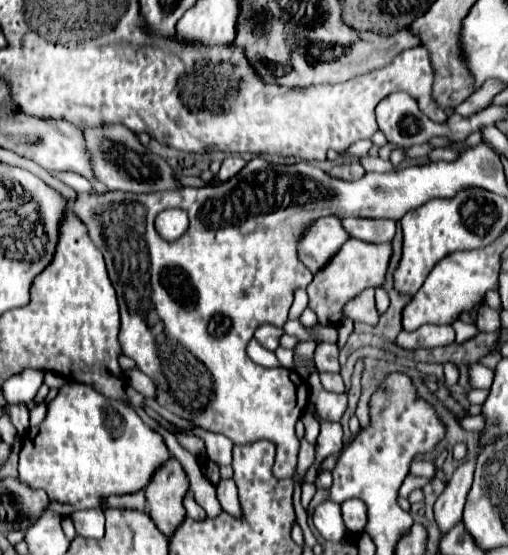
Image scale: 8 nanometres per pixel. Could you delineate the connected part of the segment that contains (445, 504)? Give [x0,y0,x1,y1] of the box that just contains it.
[435,456,477,532]

